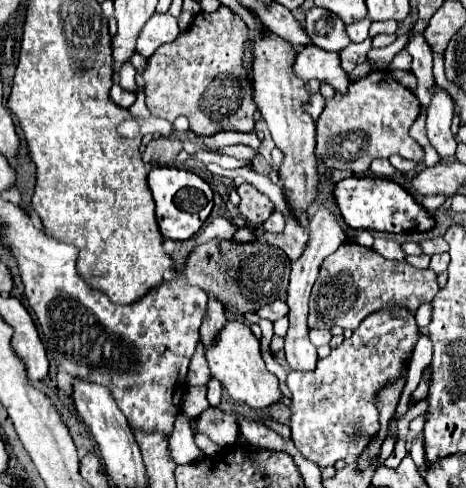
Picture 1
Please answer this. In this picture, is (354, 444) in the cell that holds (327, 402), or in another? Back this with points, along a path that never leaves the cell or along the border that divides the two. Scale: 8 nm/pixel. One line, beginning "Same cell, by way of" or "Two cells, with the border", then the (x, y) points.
Same cell, by way of (342, 418), (339, 435)

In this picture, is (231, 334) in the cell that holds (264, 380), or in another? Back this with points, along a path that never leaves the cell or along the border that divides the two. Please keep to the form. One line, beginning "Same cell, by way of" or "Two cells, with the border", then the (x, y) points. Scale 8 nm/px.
Same cell, by way of (239, 360)

